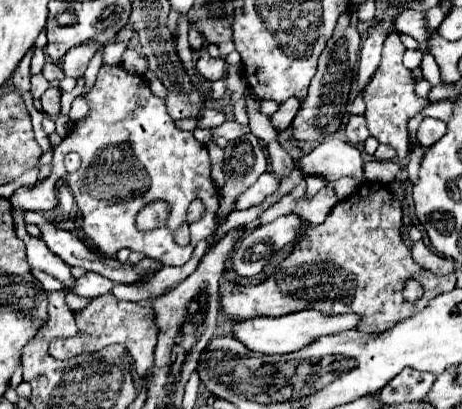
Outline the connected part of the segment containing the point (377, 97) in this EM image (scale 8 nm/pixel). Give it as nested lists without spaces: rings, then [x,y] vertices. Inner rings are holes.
[[[388,36],[384,42],[384,52],[382,52],[382,62],[380,68],[376,70],[376,76],[368,82],[368,88],[364,88],[364,102],[366,102],[366,122],[370,128],[370,136],[374,136],[380,144],[388,144],[398,152],[398,158],[404,160],[410,152],[410,142],[408,142],[408,120],[418,114],[428,100],[418,98],[414,94],[414,78],[412,72],[402,64],[406,48],[400,42],[398,36]]]

